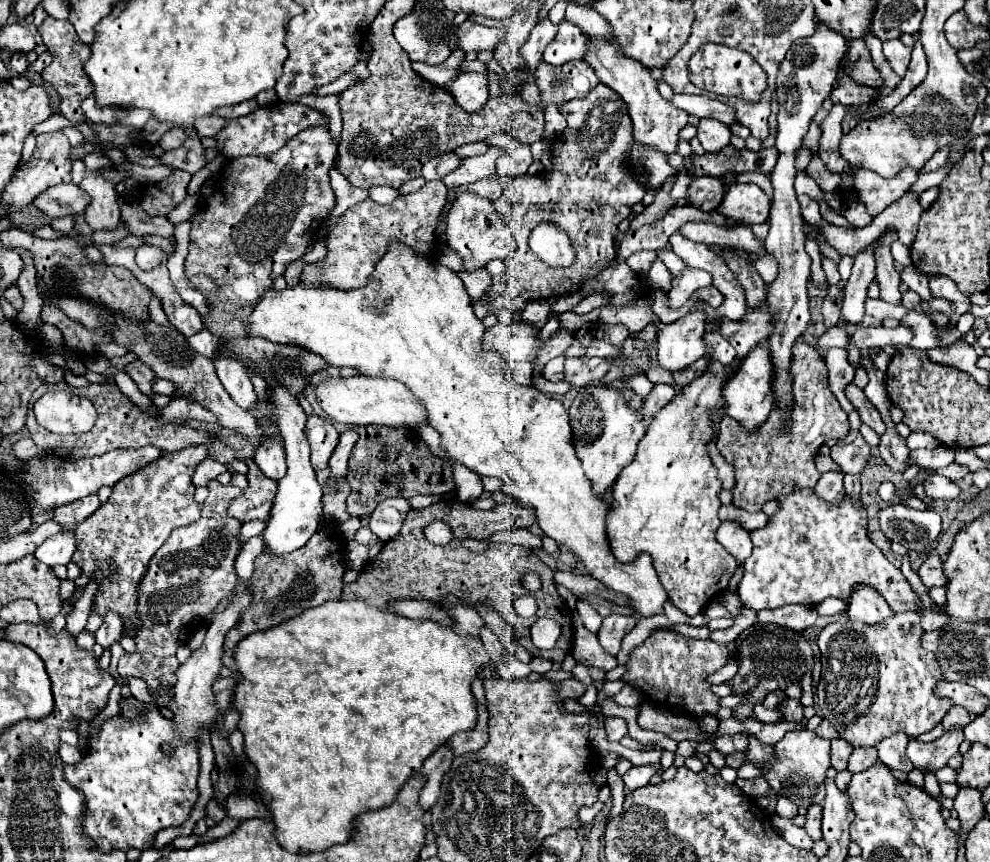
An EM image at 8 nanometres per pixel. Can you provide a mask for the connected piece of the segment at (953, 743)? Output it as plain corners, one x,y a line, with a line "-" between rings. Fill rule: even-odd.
961,727
951,729
943,733
939,739
928,743
912,739
907,745
907,757
911,759
915,769
919,769
923,775
937,773
941,767
947,767
949,757
957,753
963,739
965,737

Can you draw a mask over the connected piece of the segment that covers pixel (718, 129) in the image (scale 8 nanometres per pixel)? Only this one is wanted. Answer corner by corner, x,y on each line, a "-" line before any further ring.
701,119
697,125
697,137
705,151
717,153
729,145
731,129
725,123
719,123
717,119

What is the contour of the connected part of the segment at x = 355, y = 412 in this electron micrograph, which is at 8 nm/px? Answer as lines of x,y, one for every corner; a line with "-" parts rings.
349,377
349,379
327,379
325,383
319,383
317,387
317,401
323,407
323,411
339,423
349,425
391,425
391,427
411,427
417,429
427,423
427,411
423,411
423,403
411,395
411,389
407,389
403,383
395,379
383,379
383,377

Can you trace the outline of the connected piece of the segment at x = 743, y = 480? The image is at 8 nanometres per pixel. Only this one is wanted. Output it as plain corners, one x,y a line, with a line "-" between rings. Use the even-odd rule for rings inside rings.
805,341
793,347
793,363
789,369
793,379
793,409
791,417
783,419
781,407
775,403
769,419
755,431
739,427
731,417
723,417
723,435
719,433
717,449
727,463
735,465
737,485
733,487
732,504
749,513
761,511
763,503
777,499
779,495
799,489
813,489
821,473
815,467
815,455
819,447
829,439
843,439
849,431
847,413
829,389
829,375
823,357

